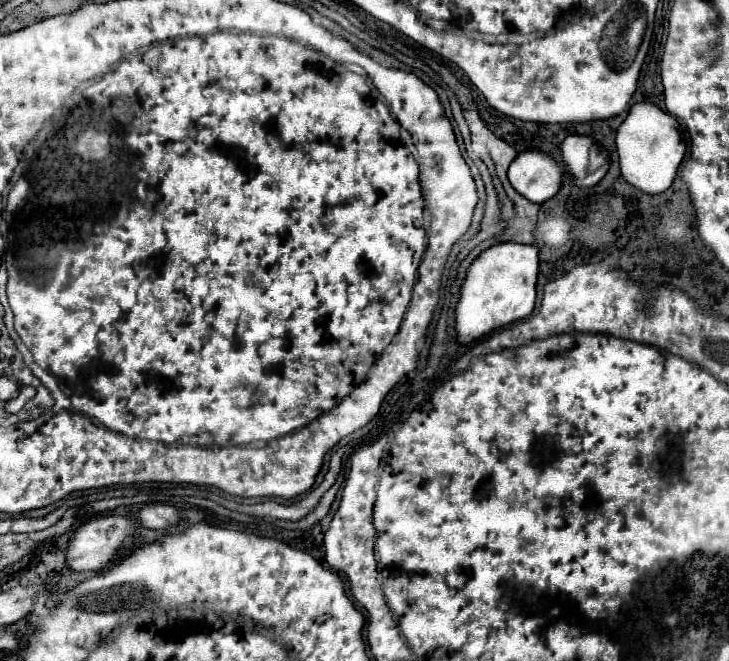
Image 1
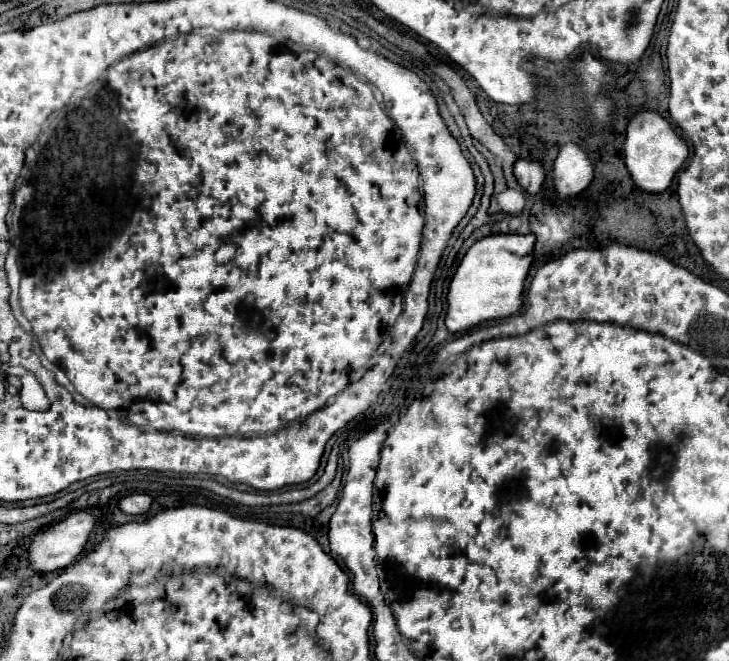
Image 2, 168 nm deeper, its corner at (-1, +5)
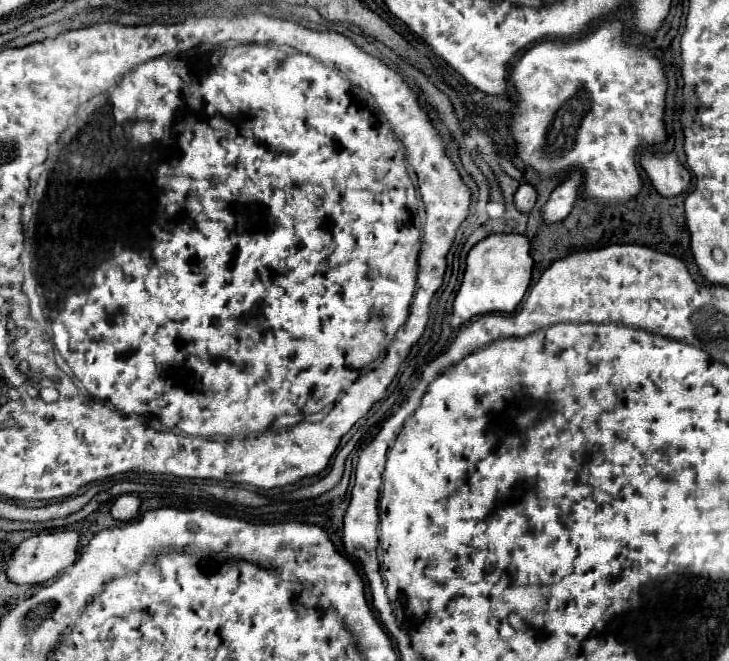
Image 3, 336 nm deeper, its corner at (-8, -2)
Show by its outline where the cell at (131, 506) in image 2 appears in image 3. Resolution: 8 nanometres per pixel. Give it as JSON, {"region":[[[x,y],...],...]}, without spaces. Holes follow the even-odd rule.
{"region":[[[122,494],[112,502],[110,514],[114,520],[128,522],[138,516],[138,510],[140,510],[140,500],[134,494]]]}

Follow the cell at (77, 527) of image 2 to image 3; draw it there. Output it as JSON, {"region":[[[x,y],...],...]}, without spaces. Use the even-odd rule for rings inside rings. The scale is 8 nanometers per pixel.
{"region":[[[58,530],[52,534],[40,534],[24,540],[14,552],[10,562],[6,564],[6,576],[14,584],[40,584],[56,574],[68,570],[76,560],[76,546],[78,546],[78,532],[74,530]]]}

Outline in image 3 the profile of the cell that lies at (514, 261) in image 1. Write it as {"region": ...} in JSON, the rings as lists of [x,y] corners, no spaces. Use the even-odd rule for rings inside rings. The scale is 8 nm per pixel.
{"region":[[[490,234],[480,240],[466,258],[466,272],[462,286],[454,298],[450,326],[458,328],[474,316],[502,312],[510,314],[524,298],[532,276],[530,242],[522,234]]]}

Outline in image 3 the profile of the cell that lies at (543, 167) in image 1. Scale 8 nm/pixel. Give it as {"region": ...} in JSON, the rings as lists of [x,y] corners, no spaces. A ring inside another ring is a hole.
{"region":[[[522,184],[514,196],[516,210],[528,214],[534,208],[534,202],[536,202],[536,190],[530,184]]]}

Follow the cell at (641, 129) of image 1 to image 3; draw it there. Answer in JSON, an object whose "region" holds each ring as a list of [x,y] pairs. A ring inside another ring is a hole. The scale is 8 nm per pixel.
{"region":[[[644,154],[640,160],[642,168],[652,180],[652,186],[658,194],[672,198],[688,190],[690,172],[678,162],[676,154]]]}

